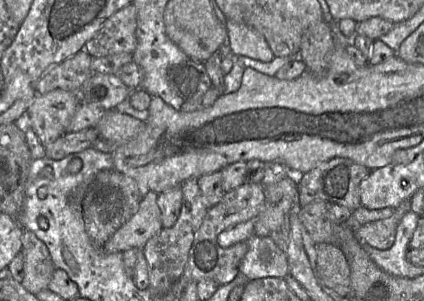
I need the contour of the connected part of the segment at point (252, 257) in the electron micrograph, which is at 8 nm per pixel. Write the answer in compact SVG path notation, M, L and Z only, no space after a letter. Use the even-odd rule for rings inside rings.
M252 235L246 240L248 249L243 257L239 272L248 280L291 276L284 248L279 247L270 237Z

